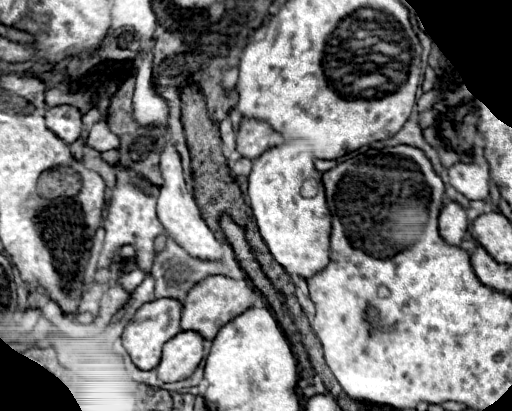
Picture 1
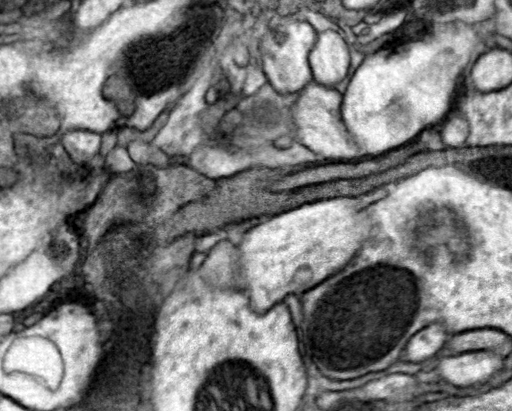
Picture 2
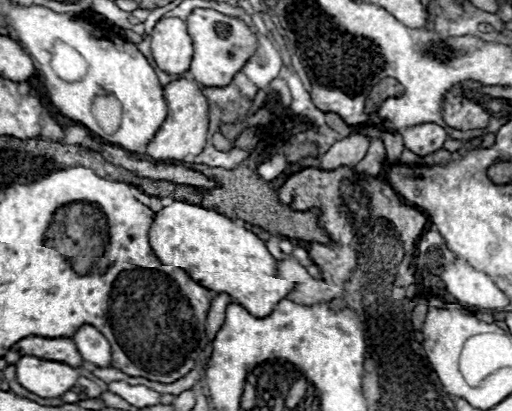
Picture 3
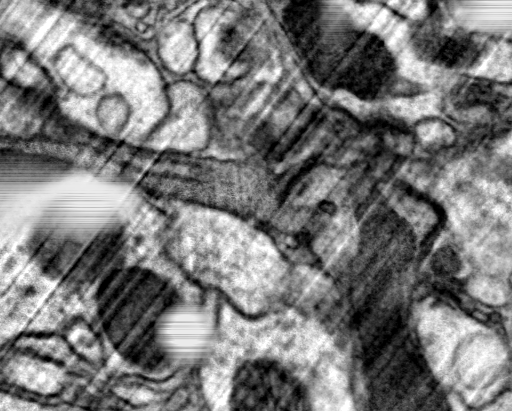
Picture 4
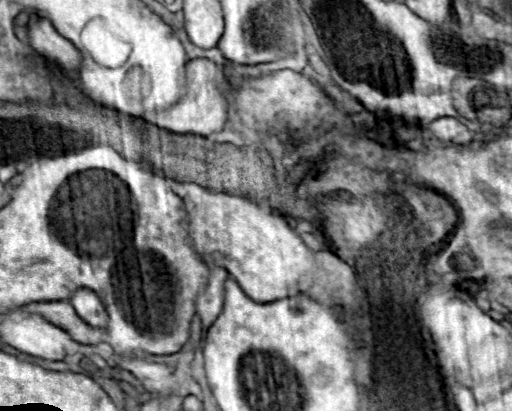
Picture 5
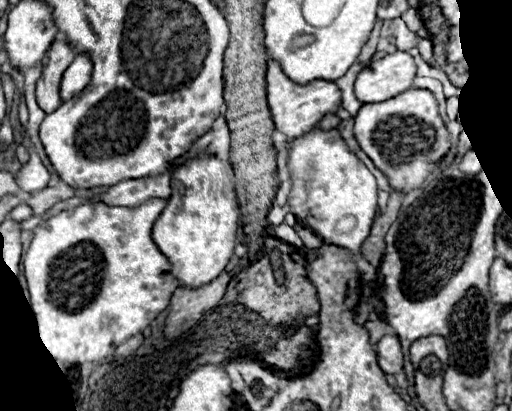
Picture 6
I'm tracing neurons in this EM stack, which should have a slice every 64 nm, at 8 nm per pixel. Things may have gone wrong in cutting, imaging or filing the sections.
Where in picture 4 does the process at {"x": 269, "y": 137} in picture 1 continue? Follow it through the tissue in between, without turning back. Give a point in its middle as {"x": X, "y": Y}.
{"x": 310, "y": 287}

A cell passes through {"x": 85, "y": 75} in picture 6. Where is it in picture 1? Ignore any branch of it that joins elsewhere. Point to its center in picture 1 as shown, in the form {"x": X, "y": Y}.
{"x": 453, "y": 223}

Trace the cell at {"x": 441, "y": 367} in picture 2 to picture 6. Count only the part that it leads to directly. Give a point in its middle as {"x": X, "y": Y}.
{"x": 31, "y": 29}

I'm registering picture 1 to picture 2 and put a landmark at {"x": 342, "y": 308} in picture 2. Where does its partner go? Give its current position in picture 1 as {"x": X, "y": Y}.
{"x": 361, "y": 196}

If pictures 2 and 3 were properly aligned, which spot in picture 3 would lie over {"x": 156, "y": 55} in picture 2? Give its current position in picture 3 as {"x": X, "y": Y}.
{"x": 347, "y": 57}

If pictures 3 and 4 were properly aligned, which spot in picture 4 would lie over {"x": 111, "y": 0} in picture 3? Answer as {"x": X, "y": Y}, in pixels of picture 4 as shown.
{"x": 121, "y": 7}

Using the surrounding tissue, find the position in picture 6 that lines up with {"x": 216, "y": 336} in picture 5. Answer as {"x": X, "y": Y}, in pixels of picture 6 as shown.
{"x": 99, "y": 212}

